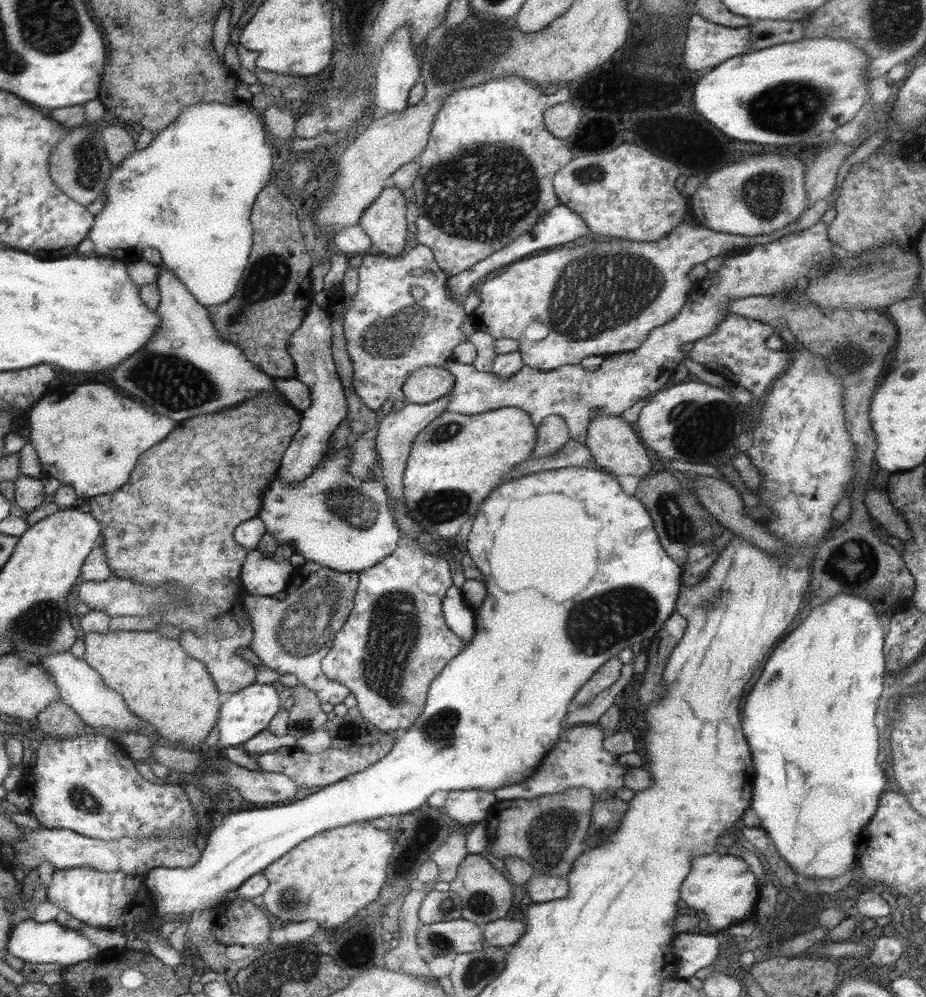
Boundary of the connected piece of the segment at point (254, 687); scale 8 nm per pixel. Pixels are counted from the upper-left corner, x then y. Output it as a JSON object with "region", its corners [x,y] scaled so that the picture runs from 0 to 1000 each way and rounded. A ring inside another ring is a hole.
{"region":[[[272,686],[245,699],[241,709],[238,710],[238,724],[234,726],[238,732],[235,744],[239,745],[239,749],[256,749],[257,746],[274,741],[289,728],[289,724],[297,720],[300,710],[302,710],[302,700],[300,700],[300,694],[292,686]]]}

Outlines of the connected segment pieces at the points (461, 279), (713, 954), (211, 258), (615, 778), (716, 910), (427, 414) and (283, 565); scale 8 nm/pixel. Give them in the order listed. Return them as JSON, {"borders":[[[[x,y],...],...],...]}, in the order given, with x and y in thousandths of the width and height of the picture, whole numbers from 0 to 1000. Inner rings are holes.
{"borders":[[[[606,205],[604,208],[596,209],[596,212],[593,212],[584,219],[583,224],[578,225],[572,233],[562,237],[562,241],[555,241],[553,245],[541,249],[536,255],[519,261],[512,268],[508,268],[504,272],[498,273],[496,277],[490,277],[487,281],[484,281],[486,294],[492,300],[499,300],[510,292],[512,283],[525,278],[529,273],[542,269],[542,267],[551,266],[553,261],[559,261],[559,259],[570,257],[570,255],[575,255],[579,251],[585,251],[585,249],[596,249],[596,247],[605,247],[609,243],[618,243],[618,241],[622,241],[622,239],[626,239],[626,237],[631,237],[635,233],[637,231],[633,222],[624,214]]],[[[763,935],[733,936],[730,937],[729,953],[734,967],[730,981],[742,983],[774,962],[778,947],[773,939]]],[[[257,101],[251,105],[240,103],[216,103],[207,105],[207,108],[199,108],[198,114],[185,126],[173,131],[170,136],[164,136],[160,144],[153,146],[153,150],[147,150],[131,164],[124,165],[121,181],[117,186],[116,201],[112,211],[104,218],[104,227],[99,230],[97,240],[103,244],[103,250],[108,257],[119,257],[141,266],[150,262],[157,249],[168,249],[175,258],[174,266],[181,271],[192,282],[201,286],[207,297],[221,308],[235,307],[245,304],[246,301],[258,291],[258,282],[266,272],[268,257],[272,251],[272,227],[270,227],[270,213],[275,208],[281,193],[289,185],[289,175],[294,175],[296,169],[295,148],[287,142],[288,136],[285,131],[281,113],[275,111],[270,103]]],[[[624,726],[616,731],[609,731],[605,737],[605,744],[593,753],[586,766],[575,778],[570,778],[565,785],[553,786],[532,793],[533,798],[541,802],[575,801],[582,798],[603,796],[612,790],[637,790],[645,800],[654,798],[656,792],[674,790],[674,778],[681,771],[680,768],[670,767],[668,758],[661,757],[652,750],[652,735],[644,727]]],[[[767,856],[752,860],[752,875],[742,879],[743,887],[739,887],[737,903],[749,913],[758,917],[761,928],[766,927],[775,932],[784,932],[794,928],[815,913],[821,900],[821,889],[816,878],[810,873],[808,866],[796,859],[778,859]]],[[[488,392],[484,393],[484,396],[478,397],[477,400],[469,401],[462,405],[438,404],[431,406],[421,411],[409,423],[405,450],[409,454],[410,469],[413,469],[410,477],[417,487],[417,493],[421,494],[422,509],[436,502],[435,477],[447,439],[451,437],[454,431],[458,431],[470,419],[473,419],[473,416],[482,411],[486,396],[488,396]]],[[[279,551],[270,552],[262,566],[261,583],[270,597],[296,598],[316,581],[319,570],[311,561],[298,563]]]]}

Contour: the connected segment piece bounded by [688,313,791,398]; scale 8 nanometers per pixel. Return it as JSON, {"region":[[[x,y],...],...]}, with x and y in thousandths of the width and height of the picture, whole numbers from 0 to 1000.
{"region":[[[790,314],[778,323],[771,335],[752,341],[743,357],[763,371],[780,376],[787,384],[803,387],[814,399],[826,399],[833,392],[833,386],[854,364],[850,351],[827,349],[827,341],[834,335],[834,326]]]}

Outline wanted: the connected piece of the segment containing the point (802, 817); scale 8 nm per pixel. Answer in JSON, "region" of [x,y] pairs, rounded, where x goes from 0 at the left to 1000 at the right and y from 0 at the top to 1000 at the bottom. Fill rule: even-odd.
{"region":[[[903,596],[894,604],[888,604],[876,612],[873,620],[862,627],[851,640],[848,640],[847,645],[842,646],[837,654],[834,654],[833,662],[825,667],[823,678],[806,700],[803,734],[808,734],[808,742],[812,742],[812,754],[816,754],[816,802],[812,802],[812,810],[822,821],[822,830],[834,841],[844,861],[853,867],[857,875],[868,877],[873,881],[905,881],[911,875],[921,873],[924,869],[922,857],[927,849],[927,839],[931,837],[949,810],[957,780],[946,764],[950,746],[948,746],[945,716],[948,712],[948,701],[952,700],[956,694],[955,650],[955,632],[944,614],[944,606],[940,606],[935,600]]]}

